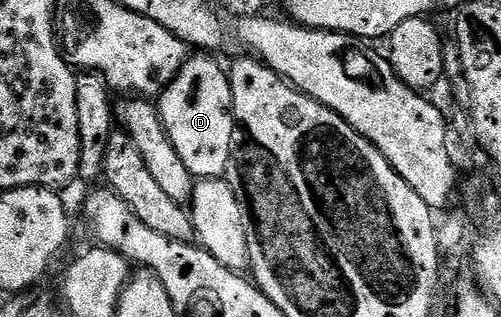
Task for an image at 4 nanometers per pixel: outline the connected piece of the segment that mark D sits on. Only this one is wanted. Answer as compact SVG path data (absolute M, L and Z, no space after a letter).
M205 52L194 53L185 61L181 70L171 80L171 84L159 96L159 113L161 122L165 126L165 134L169 137L170 144L179 152L179 160L187 164L187 172L194 179L221 178L225 169L229 167L235 149L235 123L233 120L233 101L231 100L231 84L229 75L224 65L216 62L216 57Z

